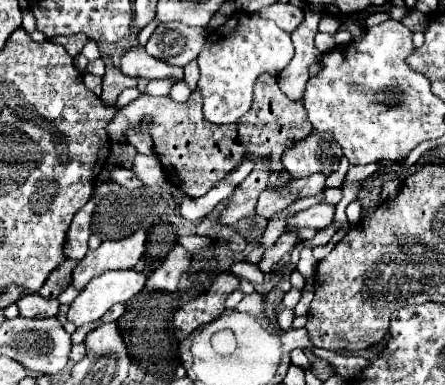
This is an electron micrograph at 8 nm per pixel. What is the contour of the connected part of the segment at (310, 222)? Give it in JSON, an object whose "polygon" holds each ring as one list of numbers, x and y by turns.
{"polygon":[[314,205,300,213,286,217,286,227,316,227,324,229,334,219,334,205]]}

